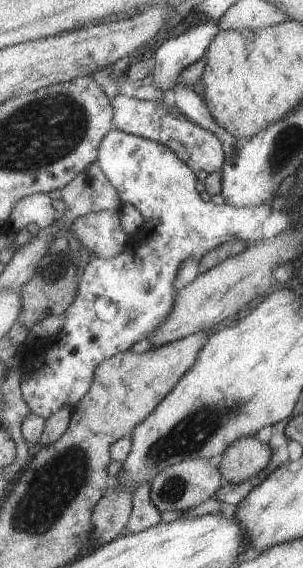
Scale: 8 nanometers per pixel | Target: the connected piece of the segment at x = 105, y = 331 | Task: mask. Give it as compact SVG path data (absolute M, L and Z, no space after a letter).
M112 129L100 145L100 154L98 155L98 160L100 161L100 166L104 169L105 174L113 182L113 185L117 188L120 195L121 204L135 206L145 220L145 228L141 232L137 232L134 236L131 236L129 240L129 246L125 246L125 251L119 254L117 257L111 259L105 259L103 257L93 257L85 266L85 270L81 276L80 289L76 300L73 305L65 312L66 317L62 325L61 330L53 337L49 337L46 340L37 340L28 345L28 350L30 352L35 352L31 354L31 362L27 360L27 366L33 368L31 372L25 372L21 374L20 389L24 401L27 403L31 412L35 415L41 416L46 420L49 419L53 413L57 413L63 406L71 405L75 406L84 397L85 394L89 393L91 386L93 385L95 374L97 368L107 360L114 358L117 354L122 354L123 352L129 351L132 346L135 346L137 342L141 342L144 338L150 338L151 334L160 330L173 315L173 310L175 309L179 290L175 289L175 279L183 262L189 260L189 258L199 258L200 260L205 257L205 254L212 252L224 243L239 240L239 241L249 241L252 240L253 243L259 241L263 238L263 226L265 226L265 220L271 216L273 212L273 206L270 205L257 205L256 207L235 207L227 204L213 204L212 202L203 202L201 200L201 194L197 192L197 176L195 176L195 171L188 166L187 163L182 162L181 158L166 145L162 143L142 138L138 135L131 135L127 132Z

